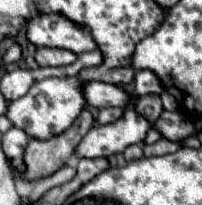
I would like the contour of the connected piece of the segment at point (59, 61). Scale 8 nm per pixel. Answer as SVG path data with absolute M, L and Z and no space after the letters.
M42 47L36 51L38 65L70 65L76 61L76 55L66 49L48 49Z

